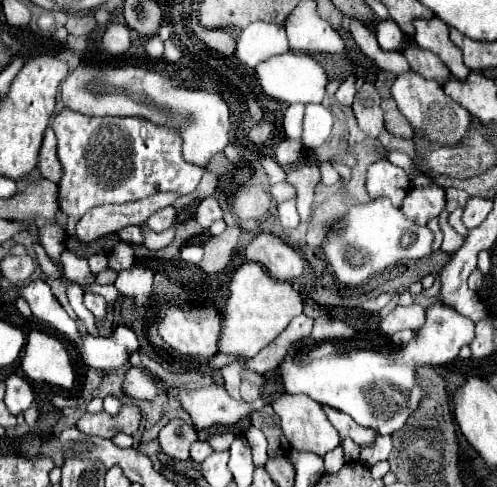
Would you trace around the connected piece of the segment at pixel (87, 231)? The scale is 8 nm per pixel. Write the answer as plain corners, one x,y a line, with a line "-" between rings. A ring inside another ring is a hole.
154,194
142,200
126,202
126,204
106,204
86,212
76,222
76,240
78,242
92,242
100,236
116,234
118,230
130,224
142,224
150,214
156,210
170,206
178,196
176,194

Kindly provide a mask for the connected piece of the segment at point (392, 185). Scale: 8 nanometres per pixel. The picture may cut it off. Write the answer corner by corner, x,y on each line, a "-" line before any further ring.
378,160
368,168
366,188
372,198
388,198
396,208
402,206
402,200
408,192
408,176
406,172
392,164
390,160

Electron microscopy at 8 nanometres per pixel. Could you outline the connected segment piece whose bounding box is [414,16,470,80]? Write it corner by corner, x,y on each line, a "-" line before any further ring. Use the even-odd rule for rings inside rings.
434,16
430,20
416,18
414,28
416,28
416,32
414,32
416,44
420,48
436,52
458,80
464,80
470,74
470,70
462,62
460,48
448,38
450,28
448,28
448,24
444,20
440,20
438,16

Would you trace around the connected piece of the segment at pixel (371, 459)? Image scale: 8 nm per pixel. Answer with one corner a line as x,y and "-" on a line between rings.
378,436
372,446
360,446
360,462
374,466
380,460
386,460
392,450
392,436

